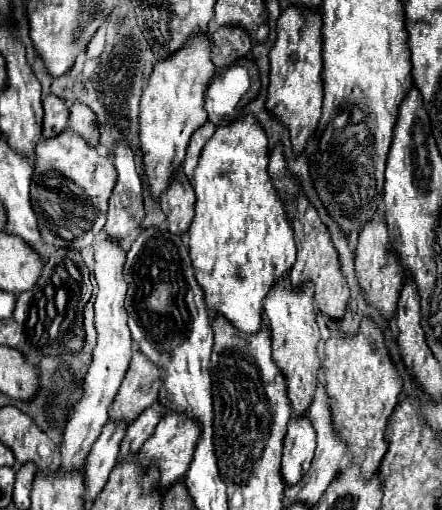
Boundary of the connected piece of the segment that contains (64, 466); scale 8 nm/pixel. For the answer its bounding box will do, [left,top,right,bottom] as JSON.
[59,238,133,472]

